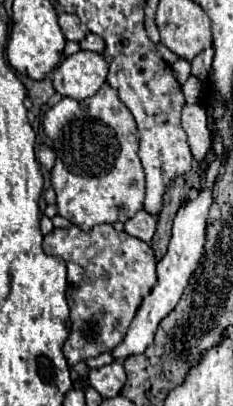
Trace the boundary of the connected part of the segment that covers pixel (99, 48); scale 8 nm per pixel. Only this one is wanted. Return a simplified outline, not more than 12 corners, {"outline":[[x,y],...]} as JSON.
{"outline":[[88,33],[79,44],[82,50],[103,53],[103,39]]}

